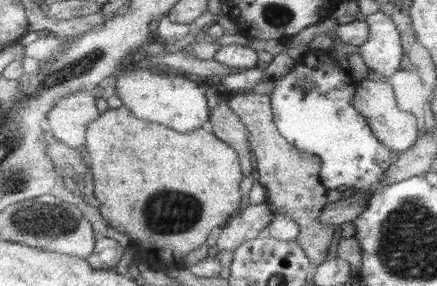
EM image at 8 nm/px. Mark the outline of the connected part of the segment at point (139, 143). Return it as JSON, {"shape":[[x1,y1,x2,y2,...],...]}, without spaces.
{"shape":[[123,104,104,112,89,126,87,152,95,172,95,196,101,202,99,210,103,218,109,226,135,238,138,248,163,250,169,246,173,256,187,256,205,245,207,238,216,235,242,208,241,186,245,174,239,153,209,127,179,134,163,124,137,118]]}

